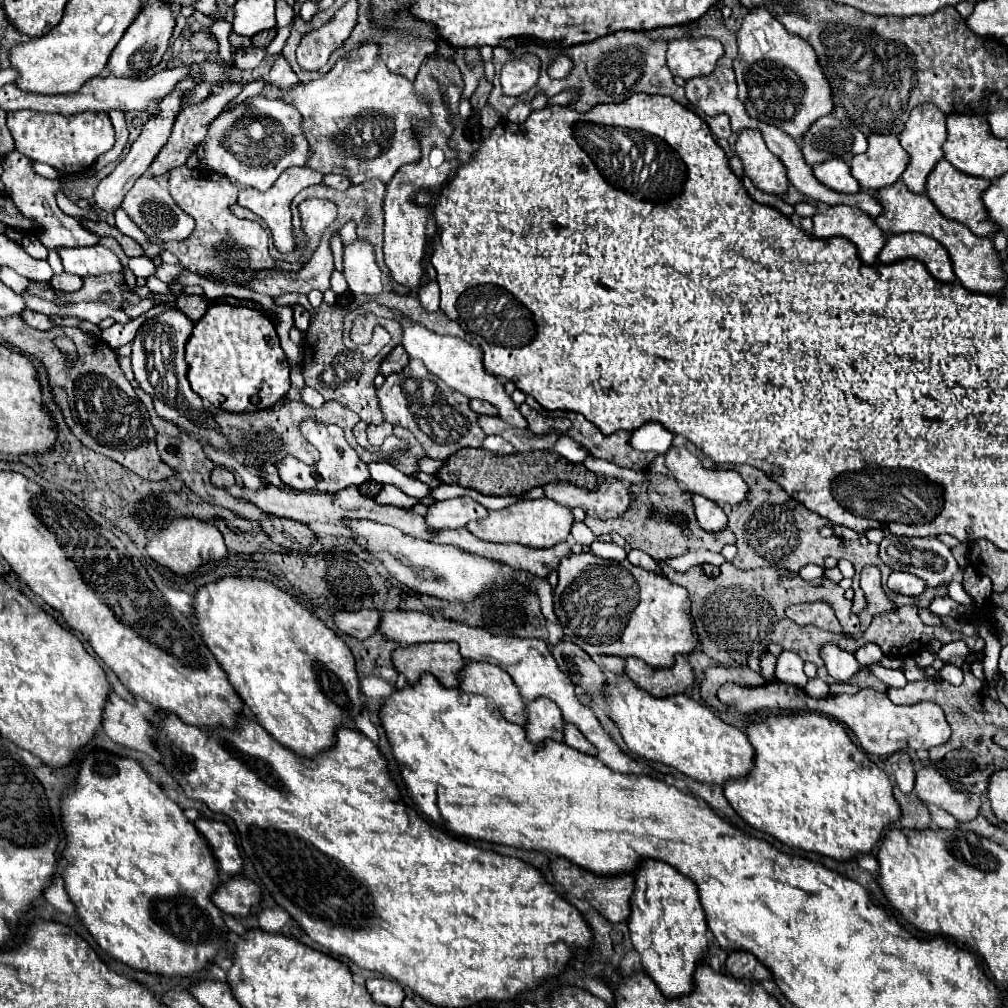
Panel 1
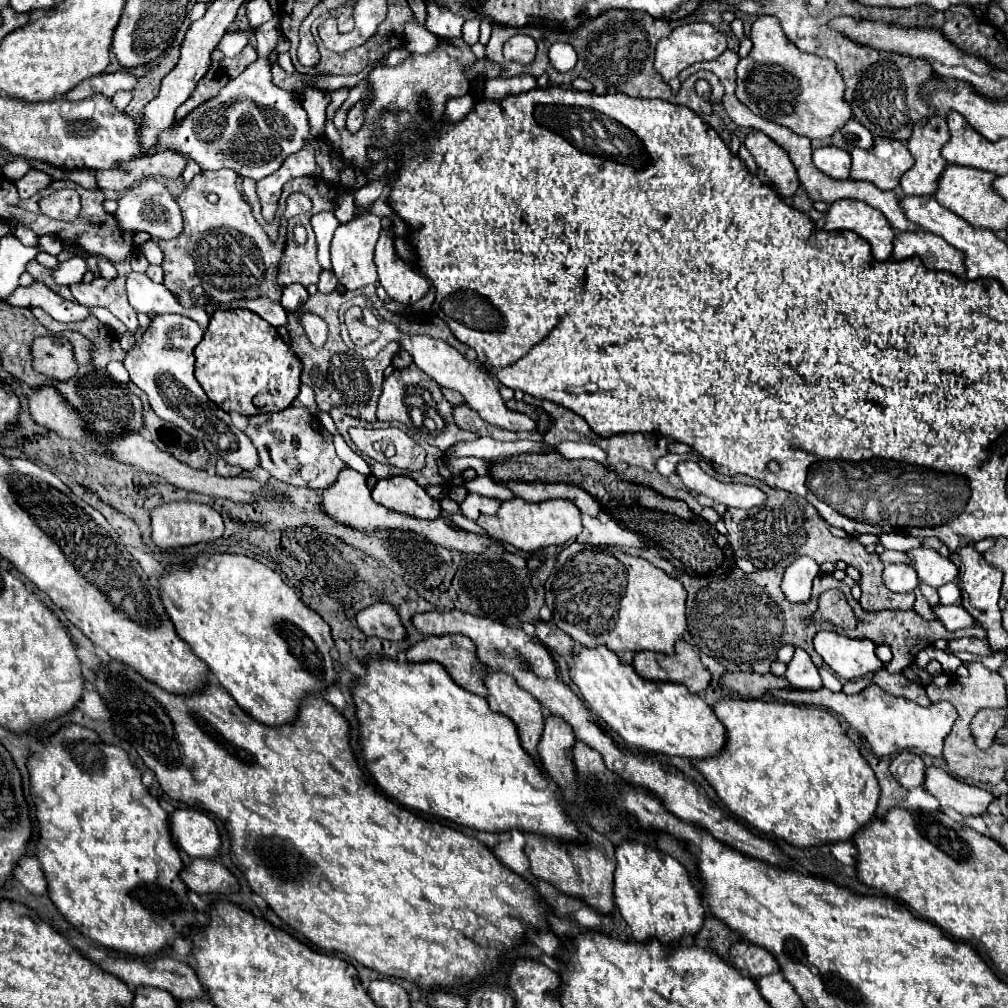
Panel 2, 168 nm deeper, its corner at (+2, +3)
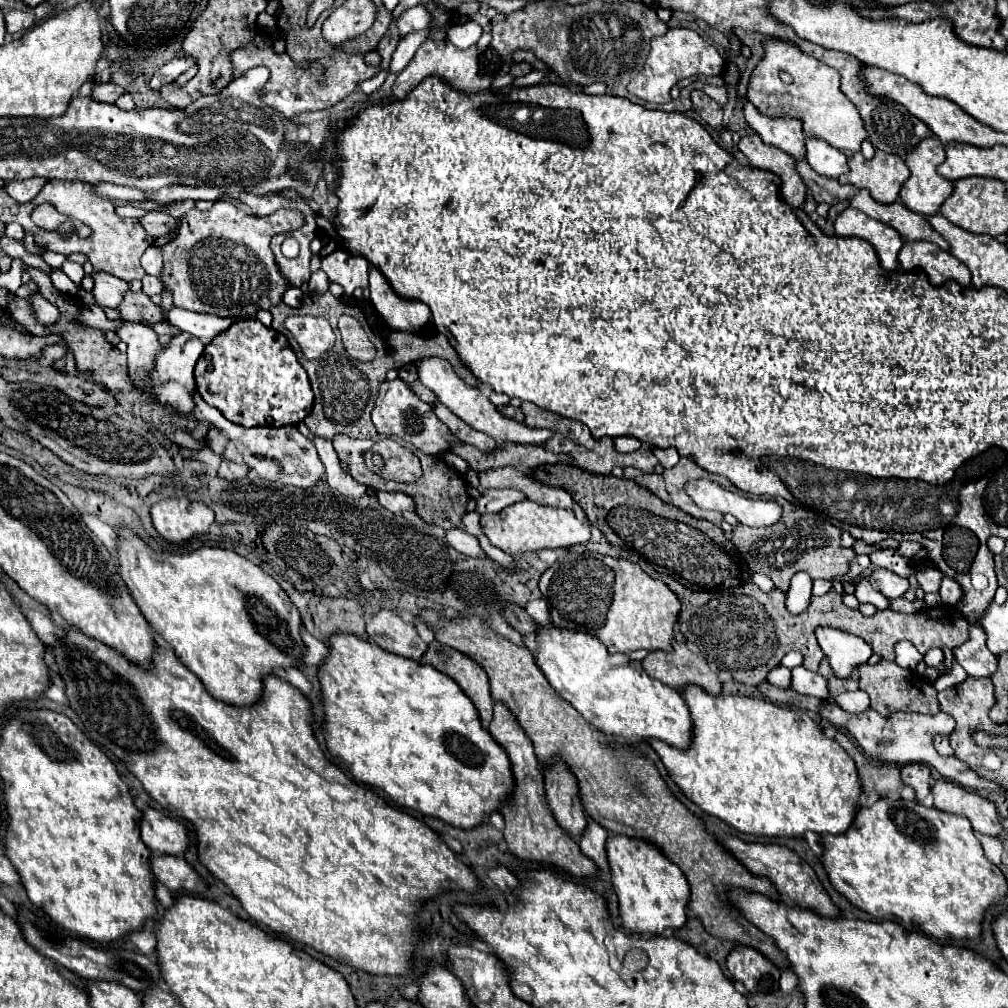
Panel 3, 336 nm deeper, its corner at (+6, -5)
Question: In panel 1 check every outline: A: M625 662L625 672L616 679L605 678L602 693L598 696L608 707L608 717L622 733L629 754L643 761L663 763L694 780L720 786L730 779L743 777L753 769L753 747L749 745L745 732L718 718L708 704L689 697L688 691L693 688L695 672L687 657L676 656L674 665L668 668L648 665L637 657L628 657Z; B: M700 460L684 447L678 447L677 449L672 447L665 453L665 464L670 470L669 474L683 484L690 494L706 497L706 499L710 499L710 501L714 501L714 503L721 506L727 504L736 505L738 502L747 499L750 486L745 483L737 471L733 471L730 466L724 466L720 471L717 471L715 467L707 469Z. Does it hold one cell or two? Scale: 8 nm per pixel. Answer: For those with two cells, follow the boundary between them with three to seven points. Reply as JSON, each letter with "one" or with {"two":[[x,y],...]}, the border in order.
{"A":{"two":[[625,671],[625,674],[639,688],[653,696],[660,697],[670,694],[687,693]]},"B":"one"}

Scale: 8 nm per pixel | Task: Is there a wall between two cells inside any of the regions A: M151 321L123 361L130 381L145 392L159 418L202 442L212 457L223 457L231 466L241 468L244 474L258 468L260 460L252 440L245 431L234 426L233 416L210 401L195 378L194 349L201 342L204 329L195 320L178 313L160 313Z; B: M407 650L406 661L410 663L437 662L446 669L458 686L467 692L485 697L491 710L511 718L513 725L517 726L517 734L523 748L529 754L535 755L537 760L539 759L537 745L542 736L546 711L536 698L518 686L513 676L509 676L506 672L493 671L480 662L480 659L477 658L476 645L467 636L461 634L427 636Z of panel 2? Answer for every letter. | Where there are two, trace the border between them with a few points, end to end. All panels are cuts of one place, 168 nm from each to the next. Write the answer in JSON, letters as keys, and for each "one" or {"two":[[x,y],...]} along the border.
{"A":"one","B":{"two":[[488,668],[484,678],[485,697]]}}

